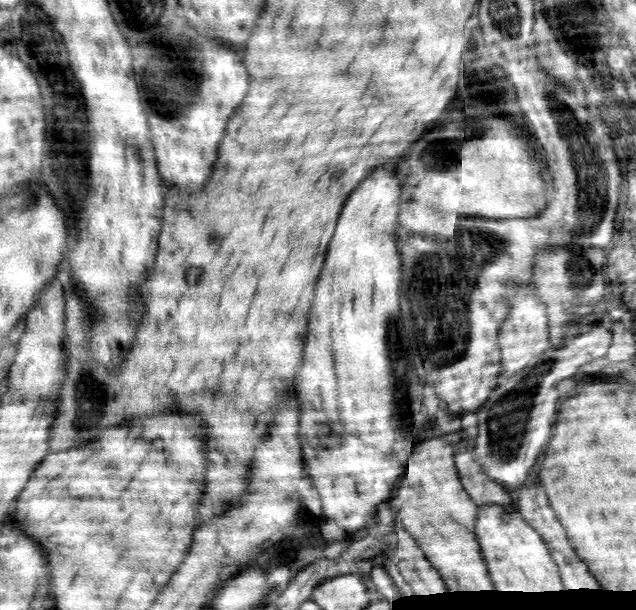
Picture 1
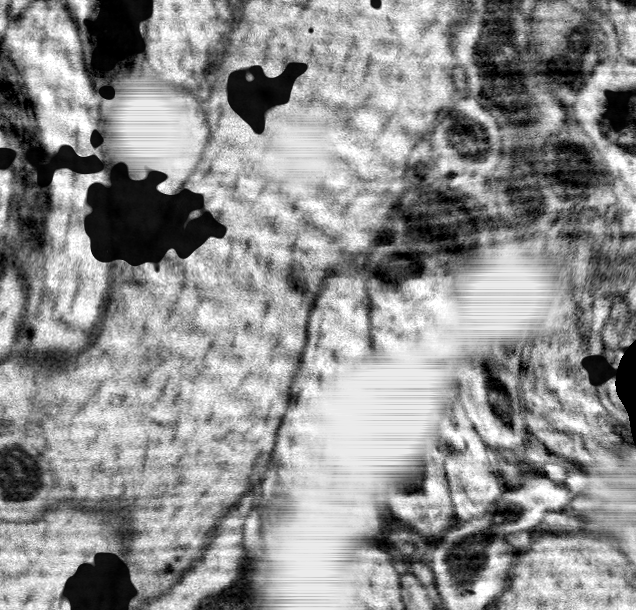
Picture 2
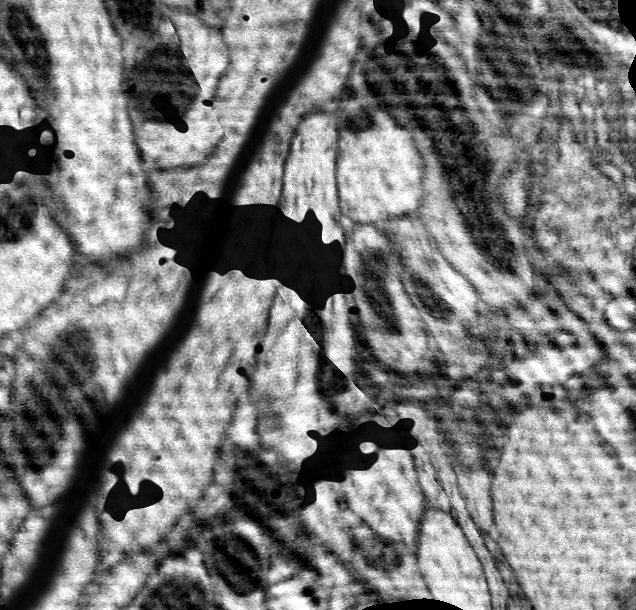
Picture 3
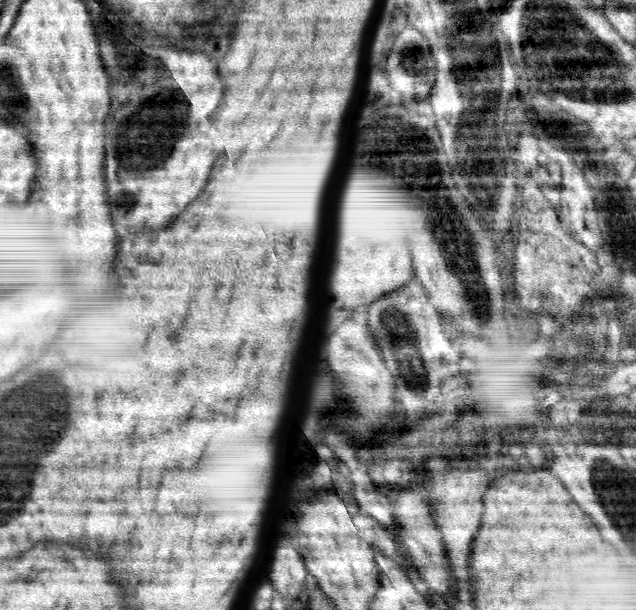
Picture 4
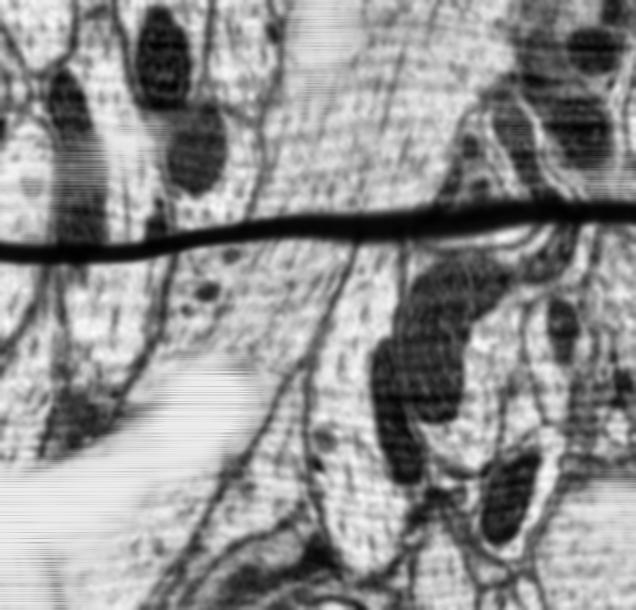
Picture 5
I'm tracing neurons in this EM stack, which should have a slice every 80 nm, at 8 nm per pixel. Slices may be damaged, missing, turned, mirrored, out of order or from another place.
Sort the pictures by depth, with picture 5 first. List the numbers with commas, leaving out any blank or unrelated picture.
5, 1, 2, 3, 4

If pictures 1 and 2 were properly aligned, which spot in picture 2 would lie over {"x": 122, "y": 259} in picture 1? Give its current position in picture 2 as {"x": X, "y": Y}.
{"x": 63, "y": 345}

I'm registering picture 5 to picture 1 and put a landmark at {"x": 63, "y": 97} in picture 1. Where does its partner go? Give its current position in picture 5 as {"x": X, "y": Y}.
{"x": 80, "y": 153}

